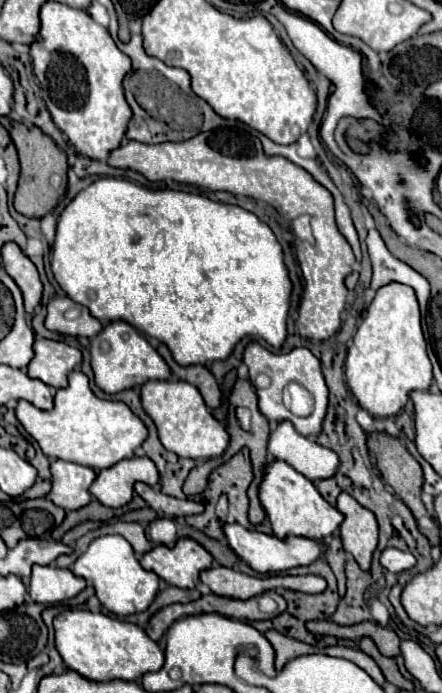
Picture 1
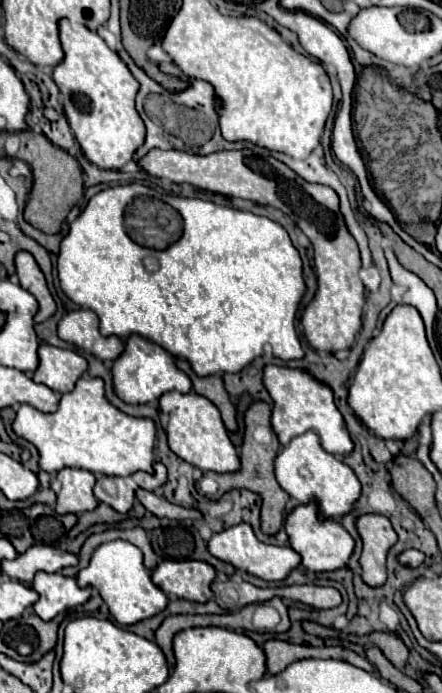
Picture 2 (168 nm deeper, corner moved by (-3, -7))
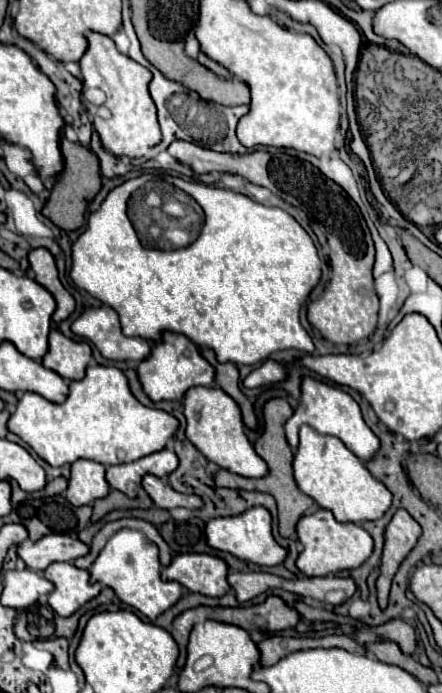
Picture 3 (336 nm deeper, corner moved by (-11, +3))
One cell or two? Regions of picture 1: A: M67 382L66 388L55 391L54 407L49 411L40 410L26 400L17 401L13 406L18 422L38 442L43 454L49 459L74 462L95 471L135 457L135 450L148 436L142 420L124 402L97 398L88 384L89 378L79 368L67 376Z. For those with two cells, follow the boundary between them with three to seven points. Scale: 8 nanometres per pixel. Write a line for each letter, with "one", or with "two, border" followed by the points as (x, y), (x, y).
A: one

